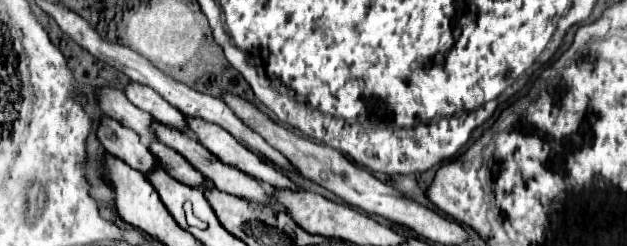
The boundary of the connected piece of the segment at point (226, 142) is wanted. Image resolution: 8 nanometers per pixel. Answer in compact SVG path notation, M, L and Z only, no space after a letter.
M186 116L186 118L190 120L190 132L194 132L196 140L206 150L210 150L214 156L218 156L218 160L222 160L224 164L230 164L230 166L254 176L256 180L262 180L264 184L270 184L272 188L292 188L292 190L298 188L278 168L270 166L258 154L248 150L244 144L236 142L236 138L232 134L228 134L224 128L218 128L216 124L210 124L206 120L194 120L190 116Z

